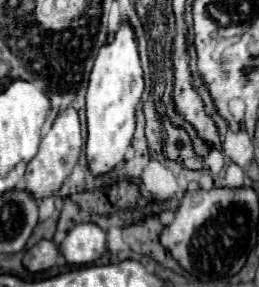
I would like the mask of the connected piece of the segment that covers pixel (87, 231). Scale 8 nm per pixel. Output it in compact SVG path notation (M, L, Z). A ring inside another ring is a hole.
M80 223L60 243L60 251L72 265L86 265L100 259L106 249L106 231L96 223Z

